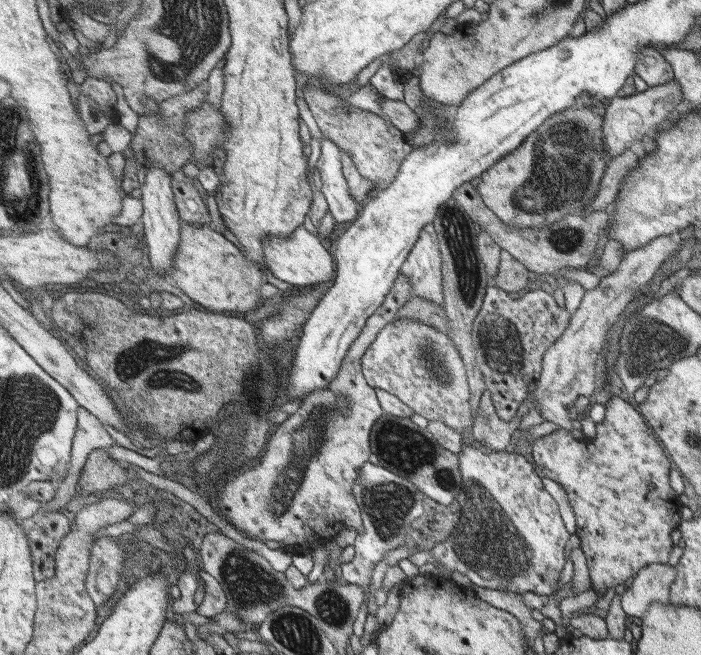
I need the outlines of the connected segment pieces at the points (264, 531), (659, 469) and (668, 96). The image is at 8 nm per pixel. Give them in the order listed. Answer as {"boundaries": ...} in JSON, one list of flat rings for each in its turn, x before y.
{"boundaries":[[[399,275,380,308,368,318,360,336,353,341,341,368,337,370,336,378,324,390,307,393,299,408,285,422,281,422,279,427,274,427,273,434,269,436,269,441,256,462,234,471,230,480,217,488,211,506,215,512,222,512,223,509,225,521,240,534,265,542,309,546,314,539,325,538,340,530,353,528,357,534,363,532,363,516,359,514,357,502,353,498,353,481,360,476,361,465,365,464,369,456,367,440,371,438,373,421,381,418,384,412,376,398,375,388,368,386,360,370,360,358,364,356,365,349,369,348,375,335,395,318,399,307,411,299,411,293,413,290,409,278]],[[610,396,604,404,605,418,596,424,595,437,591,440,580,437,572,430,558,428,547,436,537,438,531,455,537,462,537,468,545,478,553,480,568,494,569,505,577,523,575,534,580,540,592,589,597,595,604,594,606,588,621,589,627,578,645,565,666,564,672,547,669,532,678,526,679,510,671,502,675,492,667,484,669,462,664,448,649,434,641,416,625,400]],[[669,80,669,82,647,87,645,91,634,93,626,97,613,97,604,107,604,148,607,153,619,155,629,149,631,144,640,141,644,134,654,132,656,126,665,118,667,114,675,108,681,101,681,90,677,80]]]}

